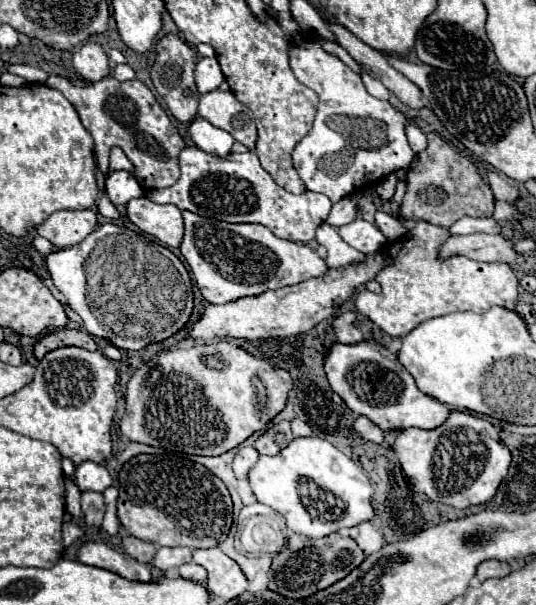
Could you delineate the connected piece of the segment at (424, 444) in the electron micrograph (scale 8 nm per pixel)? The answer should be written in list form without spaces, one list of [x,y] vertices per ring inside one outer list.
[[[453,411],[439,429],[403,429],[399,431],[393,451],[409,483],[427,499],[457,509],[487,503],[511,465],[511,453],[501,443],[497,429],[471,413]]]

